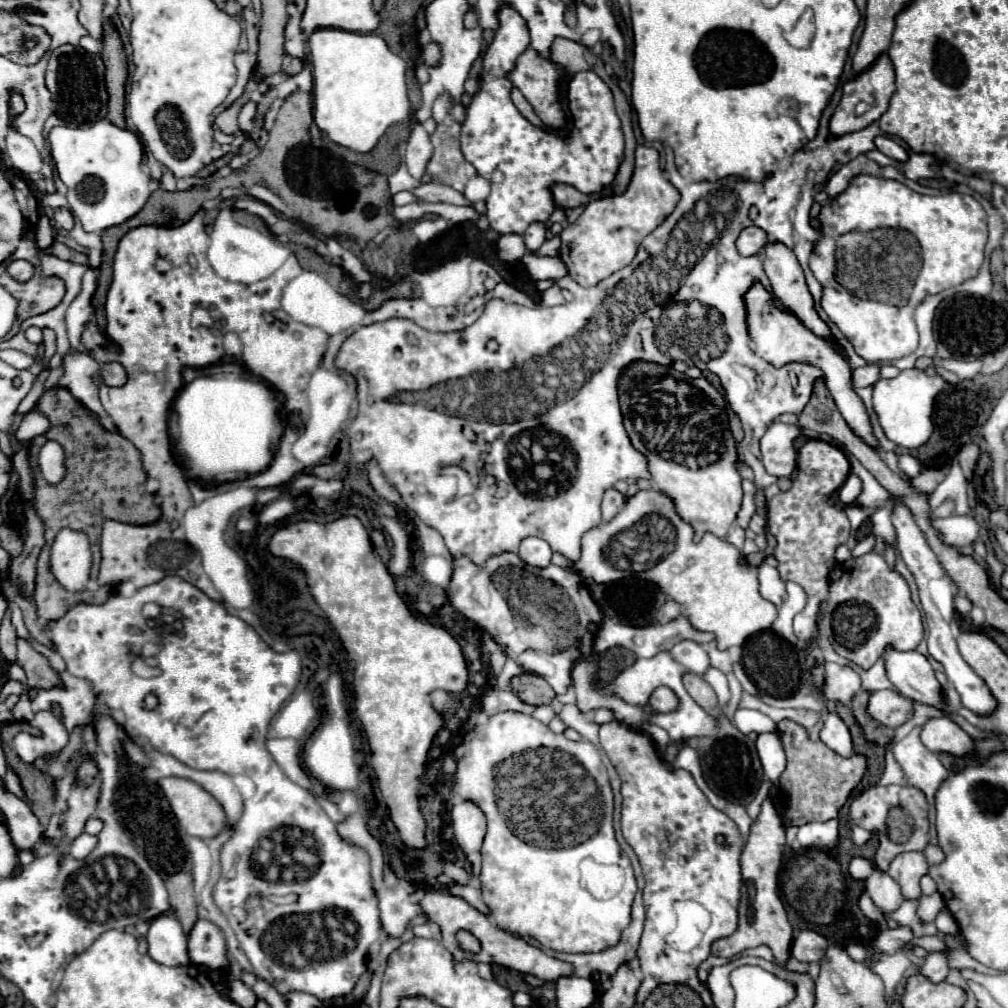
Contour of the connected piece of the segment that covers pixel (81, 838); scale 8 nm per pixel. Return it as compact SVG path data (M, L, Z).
M83 832L83 834L79 834L79 836L73 840L69 854L71 854L73 858L81 860L81 858L85 858L95 846L97 846L97 838L91 836L91 834L87 834L87 832Z

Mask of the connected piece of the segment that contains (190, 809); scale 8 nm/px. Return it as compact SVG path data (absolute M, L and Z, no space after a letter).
M161 778L157 782L179 822L179 826L197 838L213 838L227 822L225 812L209 792L199 784L183 778Z

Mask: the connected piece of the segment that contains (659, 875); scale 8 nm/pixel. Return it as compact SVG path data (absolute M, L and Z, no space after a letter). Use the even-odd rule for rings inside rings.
M611 720L601 726L599 738L605 754L611 758L611 764L615 766L623 782L621 828L625 840L631 844L641 862L645 876L643 904L647 908L647 920L637 952L643 976L639 980L637 998L645 1000L645 996L661 982L683 982L683 984L693 982L695 986L701 986L701 980L697 978L697 968L703 960L709 958L711 944L719 938L731 936L737 928L737 906L741 890L739 854L743 848L743 840L733 820L729 820L721 810L711 806L711 802L697 788L689 772L685 770L669 772L665 768L649 736L633 732L625 724ZM717 836L723 836L725 842L719 844Z

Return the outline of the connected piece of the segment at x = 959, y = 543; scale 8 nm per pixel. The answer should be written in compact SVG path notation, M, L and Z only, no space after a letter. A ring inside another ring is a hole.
M969 516L931 518L931 526L937 530L941 542L953 548L963 548L979 536L979 524Z

